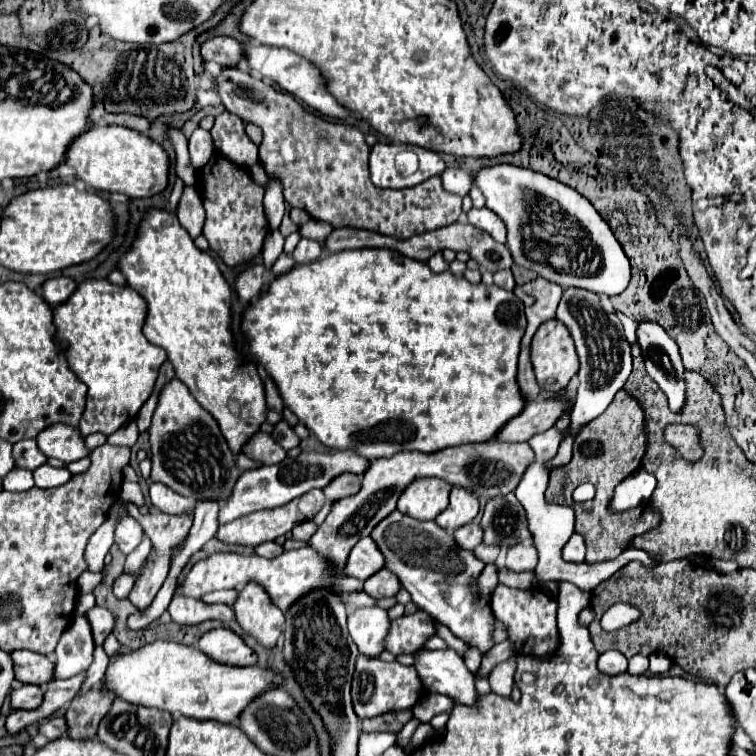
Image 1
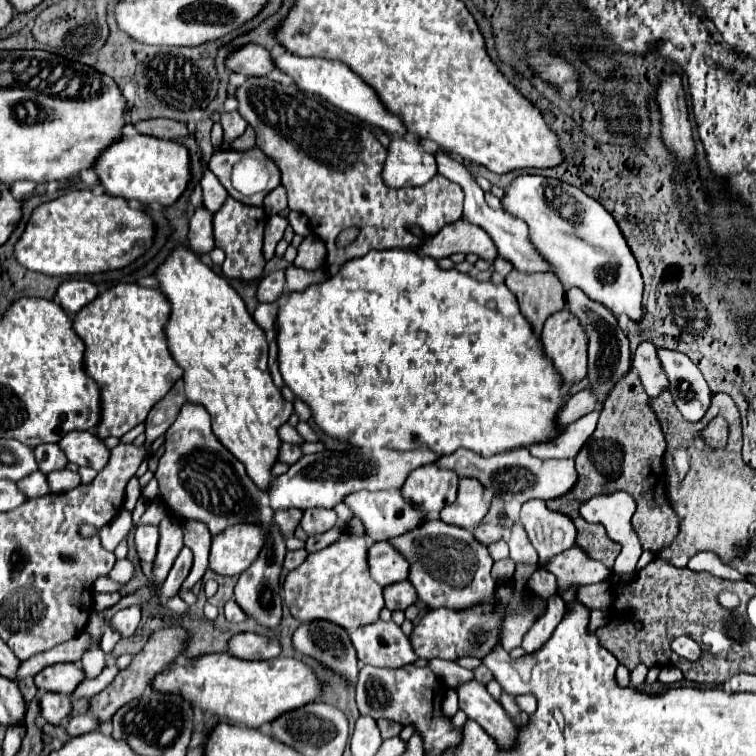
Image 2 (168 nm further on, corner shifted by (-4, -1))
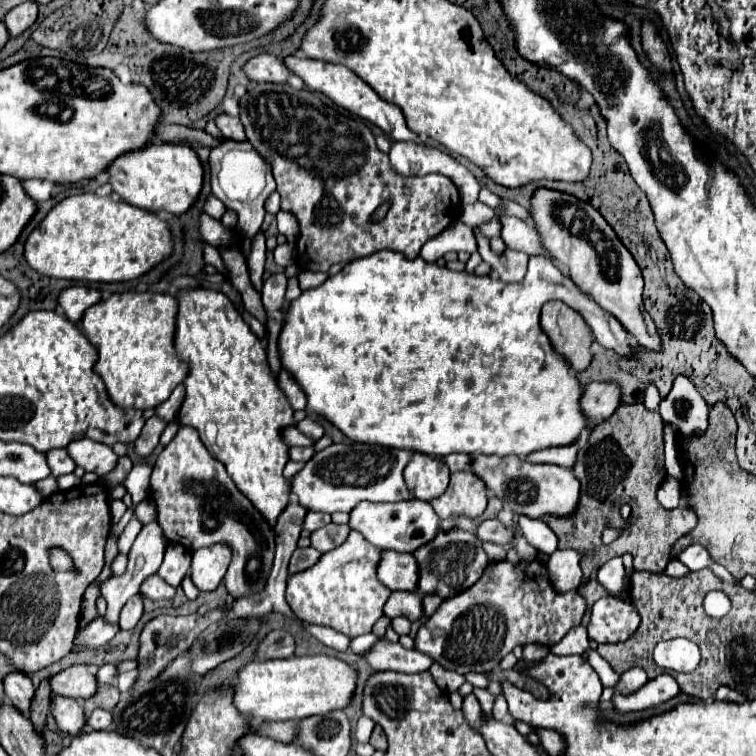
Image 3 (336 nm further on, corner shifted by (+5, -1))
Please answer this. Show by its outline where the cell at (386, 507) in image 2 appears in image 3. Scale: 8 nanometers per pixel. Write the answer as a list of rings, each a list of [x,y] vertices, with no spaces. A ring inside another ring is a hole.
[[[361,501],[349,513],[349,527],[359,531],[371,545],[379,549],[393,549],[401,553],[411,553],[419,545],[431,541],[439,531],[439,517],[427,501],[399,501],[399,503],[373,503]]]

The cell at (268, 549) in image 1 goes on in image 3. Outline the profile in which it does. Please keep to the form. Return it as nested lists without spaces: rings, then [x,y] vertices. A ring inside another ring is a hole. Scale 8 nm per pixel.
[[[313,547],[295,549],[295,553],[291,555],[291,561],[289,561],[289,575],[309,569],[311,565],[315,565],[319,561],[319,557],[321,557],[321,553],[317,549],[313,549]]]

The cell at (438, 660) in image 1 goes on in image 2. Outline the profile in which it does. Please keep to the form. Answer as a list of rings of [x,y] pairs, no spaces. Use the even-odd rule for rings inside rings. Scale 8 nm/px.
[[[470,681],[458,687],[460,709],[466,711],[468,719],[476,721],[504,751],[518,745],[518,731],[512,719],[506,715],[502,705],[490,697],[486,687],[478,681]]]

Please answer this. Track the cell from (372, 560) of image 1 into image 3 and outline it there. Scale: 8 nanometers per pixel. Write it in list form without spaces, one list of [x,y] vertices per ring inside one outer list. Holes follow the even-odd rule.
[[[383,551],[377,565],[377,579],[391,591],[415,591],[417,583],[417,561],[411,553],[393,553]]]

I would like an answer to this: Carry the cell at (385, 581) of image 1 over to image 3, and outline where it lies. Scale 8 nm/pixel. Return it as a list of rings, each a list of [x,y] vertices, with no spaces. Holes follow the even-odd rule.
[[[391,591],[387,603],[385,603],[385,615],[395,619],[399,615],[409,617],[411,621],[419,619],[423,613],[421,597],[415,591]]]

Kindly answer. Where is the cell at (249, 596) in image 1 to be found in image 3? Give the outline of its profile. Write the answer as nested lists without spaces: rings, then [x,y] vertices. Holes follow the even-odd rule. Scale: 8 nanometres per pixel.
[[[181,425],[173,441],[159,453],[151,473],[151,497],[157,503],[157,523],[171,543],[179,543],[189,551],[213,543],[231,545],[233,561],[225,583],[231,597],[251,597],[265,589],[275,557],[275,533],[231,481],[225,465],[207,451],[199,433],[189,425]]]

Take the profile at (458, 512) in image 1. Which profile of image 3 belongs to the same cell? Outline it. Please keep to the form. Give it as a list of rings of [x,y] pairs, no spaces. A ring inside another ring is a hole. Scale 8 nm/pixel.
[[[471,471],[451,473],[451,483],[447,491],[431,501],[439,521],[447,517],[459,519],[477,519],[487,507],[487,489],[485,483]]]

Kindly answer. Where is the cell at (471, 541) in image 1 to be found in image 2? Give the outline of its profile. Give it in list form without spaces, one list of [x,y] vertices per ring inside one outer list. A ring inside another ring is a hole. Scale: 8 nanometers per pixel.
[[[480,523],[480,525],[474,529],[474,537],[476,537],[482,545],[496,543],[496,541],[504,539],[504,535],[506,535],[506,529],[504,529],[504,525],[498,525],[498,523]]]

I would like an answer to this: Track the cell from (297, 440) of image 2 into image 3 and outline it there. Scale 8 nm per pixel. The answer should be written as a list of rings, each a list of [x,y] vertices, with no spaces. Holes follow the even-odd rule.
[[[291,425],[291,427],[287,427],[285,431],[283,431],[283,441],[291,447],[291,445],[299,445],[299,447],[309,447],[309,445],[313,445],[313,441],[309,439],[309,437],[305,437],[295,425]]]

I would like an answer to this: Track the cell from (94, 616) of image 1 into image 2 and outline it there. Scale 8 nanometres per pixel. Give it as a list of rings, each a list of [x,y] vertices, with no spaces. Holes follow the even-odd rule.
[[[130,605],[122,611],[118,611],[114,617],[112,617],[112,625],[116,625],[116,629],[120,629],[122,637],[130,637],[134,635],[138,623],[140,623],[140,617],[142,617],[142,607],[140,605]]]

